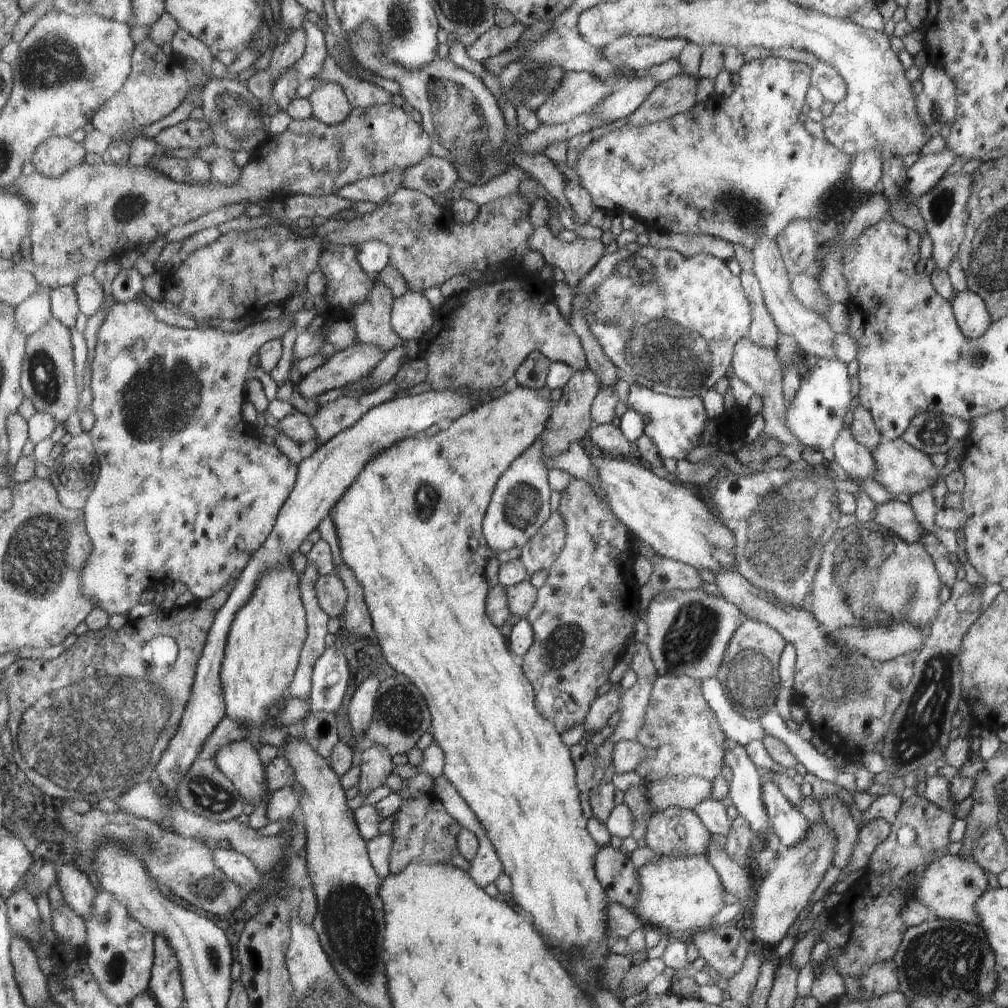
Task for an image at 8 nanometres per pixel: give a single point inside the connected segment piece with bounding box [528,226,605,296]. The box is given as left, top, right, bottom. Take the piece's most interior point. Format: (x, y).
(575, 259)

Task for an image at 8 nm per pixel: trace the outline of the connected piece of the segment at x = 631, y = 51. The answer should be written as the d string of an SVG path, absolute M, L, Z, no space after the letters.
M624 36L614 40L604 50L604 58L612 62L616 68L630 68L642 74L648 71L650 65L663 64L666 60L678 58L686 40L652 39L650 37L635 40L632 36Z

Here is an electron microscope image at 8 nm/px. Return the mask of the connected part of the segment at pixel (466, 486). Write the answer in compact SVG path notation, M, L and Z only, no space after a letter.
M512 383L507 389L495 394L491 397L490 400L484 401L478 408L474 408L474 410L470 410L470 412L466 412L460 418L455 419L452 422L444 424L442 429L442 434L440 436L427 436L425 438L416 438L416 436L412 436L412 438L404 438L404 440L400 440L398 444L394 444L394 446L390 446L388 450L382 450L380 454L376 454L372 460L368 460L366 466L364 466L363 472L360 472L360 475L356 478L355 483L348 488L347 492L344 492L341 500L336 502L336 507L332 508L330 517L335 526L336 538L338 540L338 544L340 546L340 552L342 556L342 562L346 568L350 568L352 570L352 574L354 574L354 578L360 582L360 586L363 588L364 600L366 601L368 612L372 612L372 620L376 620L376 638L378 640L380 648L382 648L382 652L384 652L384 658L388 660L388 664L396 670L396 672L402 672L404 676L408 676L408 680L416 680L416 688L420 688L420 692L424 692L424 696L428 696L428 708L431 709L432 712L432 734L434 735L434 741L438 746L440 746L440 750L442 750L445 764L443 767L443 776L448 779L450 784L456 789L456 792L460 795L460 798L468 804L470 810L474 812L476 818L480 820L480 824L482 824L482 828L484 828L484 832L486 832L486 836L490 838L490 842L492 842L492 846L494 846L494 850L496 850L496 854L498 854L498 858L500 858L500 862L502 862L502 868L504 868L504 872L510 876L510 880L512 880L512 896L514 896L514 900L516 900L516 904L520 904L520 908L522 910L526 910L528 914L532 914L532 920L534 920L534 924L536 924L536 928L540 928L540 934L544 934L544 936L548 936L548 940L552 942L552 946L554 948L558 948L560 952L564 952L566 956L568 956L568 962L570 962L570 968L572 968L572 976L574 976L574 980L576 980L576 984L588 984L588 986L594 986L594 988L603 988L605 985L602 984L602 980L596 976L596 970L594 968L600 968L602 964L604 964L604 960L606 960L606 956L608 956L608 944L606 944L606 940L608 940L609 930L608 924L606 922L606 908L608 904L607 892L603 888L602 882L598 880L595 876L595 857L596 852L598 852L598 846L596 846L596 842L592 840L592 836L588 834L588 830L586 830L586 818L584 818L584 814L582 814L582 810L580 810L580 798L582 794L578 794L579 788L576 788L576 782L574 782L574 762L571 758L571 750L568 750L566 746L564 746L564 742L562 742L562 738L560 738L560 734L556 732L556 728L554 728L554 724L552 724L552 720L548 720L544 718L544 716L540 716L538 707L535 705L535 696L536 692L534 686L531 685L531 682L527 680L526 674L522 672L523 668L520 668L516 662L514 662L514 658L512 658L512 654L508 652L508 648L506 648L506 642L504 642L504 638L502 638L502 634L498 632L498 626L496 624L492 624L492 620L488 617L487 612L487 596L489 595L488 590L490 586L488 586L488 582L484 580L484 572L487 572L486 564L490 558L493 558L496 554L488 548L488 544L486 544L486 540L484 540L484 536L482 536L482 522L484 519L484 512L486 512L487 507L489 506L494 488L496 488L496 484L500 479L500 476L508 468L510 468L510 464L514 462L514 460L519 459L521 455L528 448L531 448L531 445L535 443L537 439L539 439L543 432L547 429L547 421L550 419L552 411L552 404L549 398L544 398L542 396L541 390L530 390L530 388L524 388L519 385L515 385Z

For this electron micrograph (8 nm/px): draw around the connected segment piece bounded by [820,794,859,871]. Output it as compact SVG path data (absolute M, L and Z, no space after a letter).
M837 794L824 798L820 801L820 806L823 820L830 826L832 834L836 836L835 866L841 871L846 870L859 834L851 807L848 807Z

